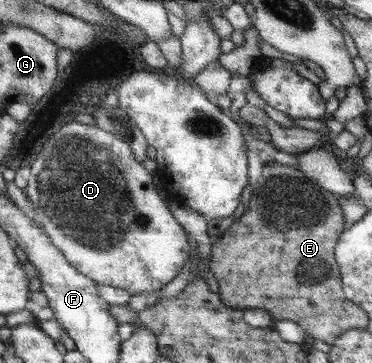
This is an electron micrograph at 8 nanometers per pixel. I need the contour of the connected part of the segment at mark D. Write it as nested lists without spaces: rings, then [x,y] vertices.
[[[72,121],[66,123],[57,133],[54,133],[48,142],[40,149],[37,158],[30,166],[30,176],[27,179],[27,186],[24,189],[28,201],[34,204],[34,219],[42,226],[47,234],[51,237],[52,243],[56,245],[67,256],[67,259],[83,272],[84,275],[94,279],[100,285],[110,285],[110,287],[118,287],[118,289],[126,289],[130,295],[140,295],[140,293],[150,293],[159,291],[167,283],[170,283],[184,267],[184,263],[190,257],[190,245],[188,245],[188,237],[186,230],[174,219],[166,201],[158,195],[158,191],[152,185],[152,175],[146,171],[146,167],[132,155],[132,147],[126,140],[118,139],[112,132],[103,131],[92,125],[83,125]]]

